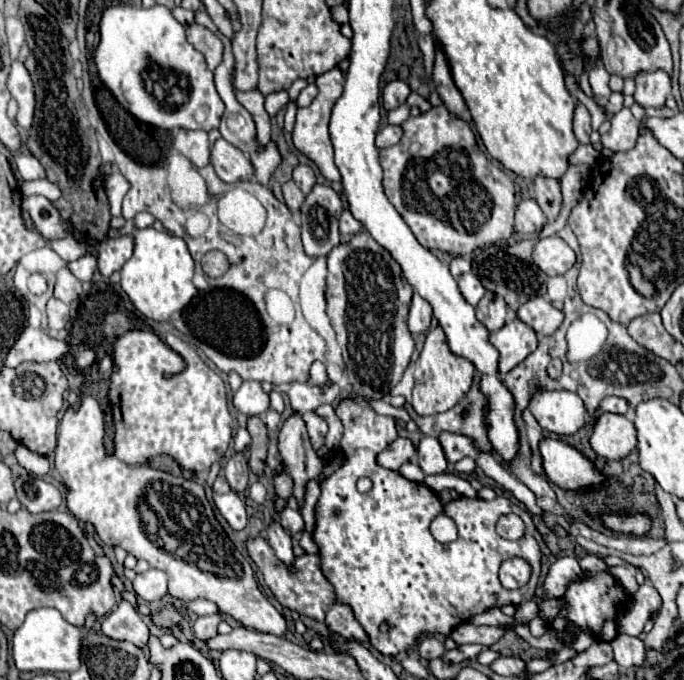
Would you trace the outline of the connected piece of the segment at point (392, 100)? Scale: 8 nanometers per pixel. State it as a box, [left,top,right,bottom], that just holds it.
[381,80,409,112]

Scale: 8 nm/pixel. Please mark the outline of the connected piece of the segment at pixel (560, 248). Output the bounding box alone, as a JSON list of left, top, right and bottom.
[533,236,575,276]

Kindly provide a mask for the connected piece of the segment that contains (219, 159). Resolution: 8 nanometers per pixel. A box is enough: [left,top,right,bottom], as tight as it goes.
[211,138,255,184]

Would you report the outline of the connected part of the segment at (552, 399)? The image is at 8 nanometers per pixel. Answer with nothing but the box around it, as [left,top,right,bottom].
[529,390,587,436]

